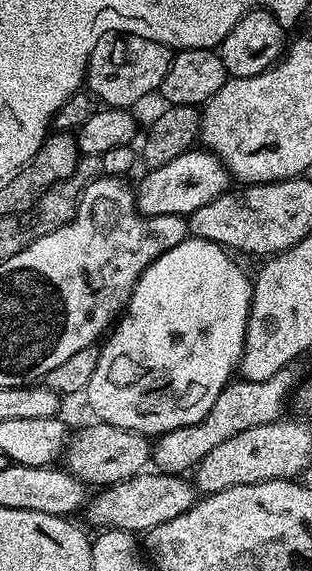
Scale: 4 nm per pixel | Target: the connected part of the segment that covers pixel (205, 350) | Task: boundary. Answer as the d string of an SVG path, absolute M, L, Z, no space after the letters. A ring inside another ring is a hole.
M190 237L184 239L179 245L175 245L175 249L167 249L167 253L163 253L142 273L128 303L125 304L123 314L116 320L115 326L108 332L104 342L100 344L95 373L91 373L91 381L85 386L83 392L84 398L89 398L90 409L97 414L94 416L100 422L122 427L128 431L137 431L146 437L156 437L162 435L164 431L179 429L183 425L199 422L207 413L207 409L211 409L211 405L215 405L215 397L219 397L225 384L234 378L241 362L241 354L245 348L247 321L249 320L249 303L253 299L253 285L250 276L245 276L244 269L232 257L234 258L226 248L217 243Z

